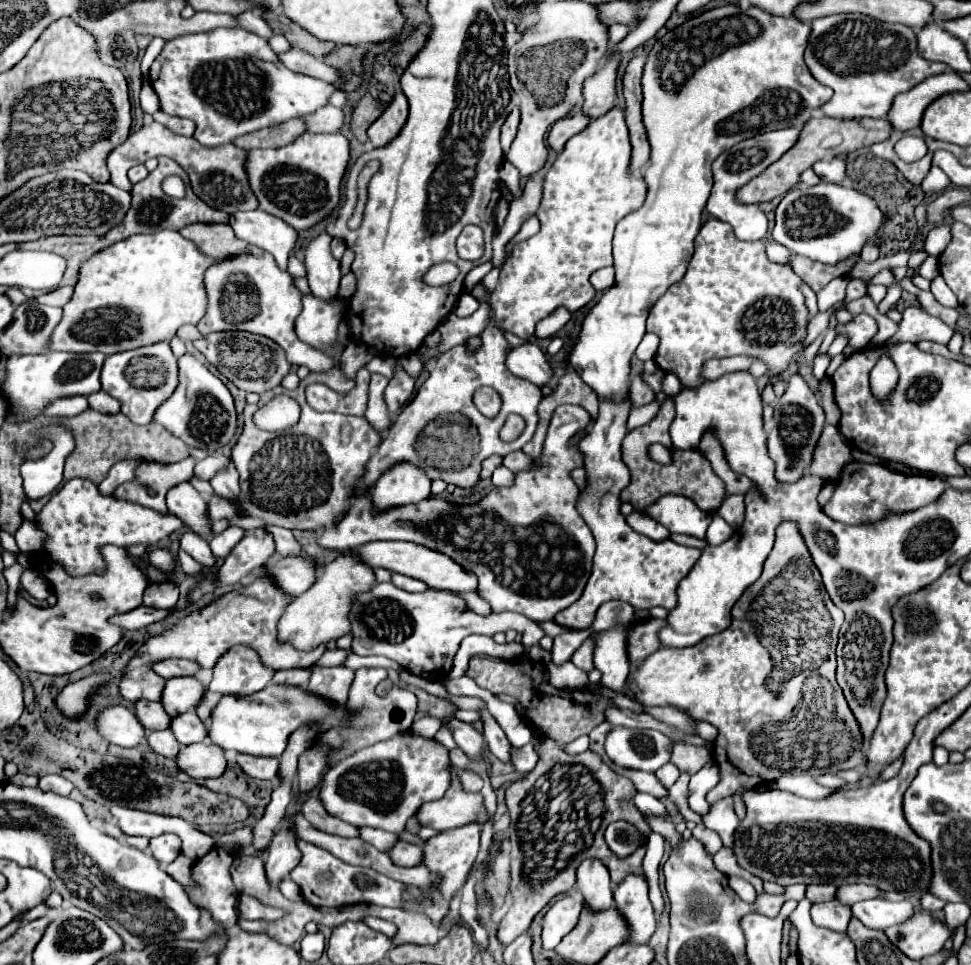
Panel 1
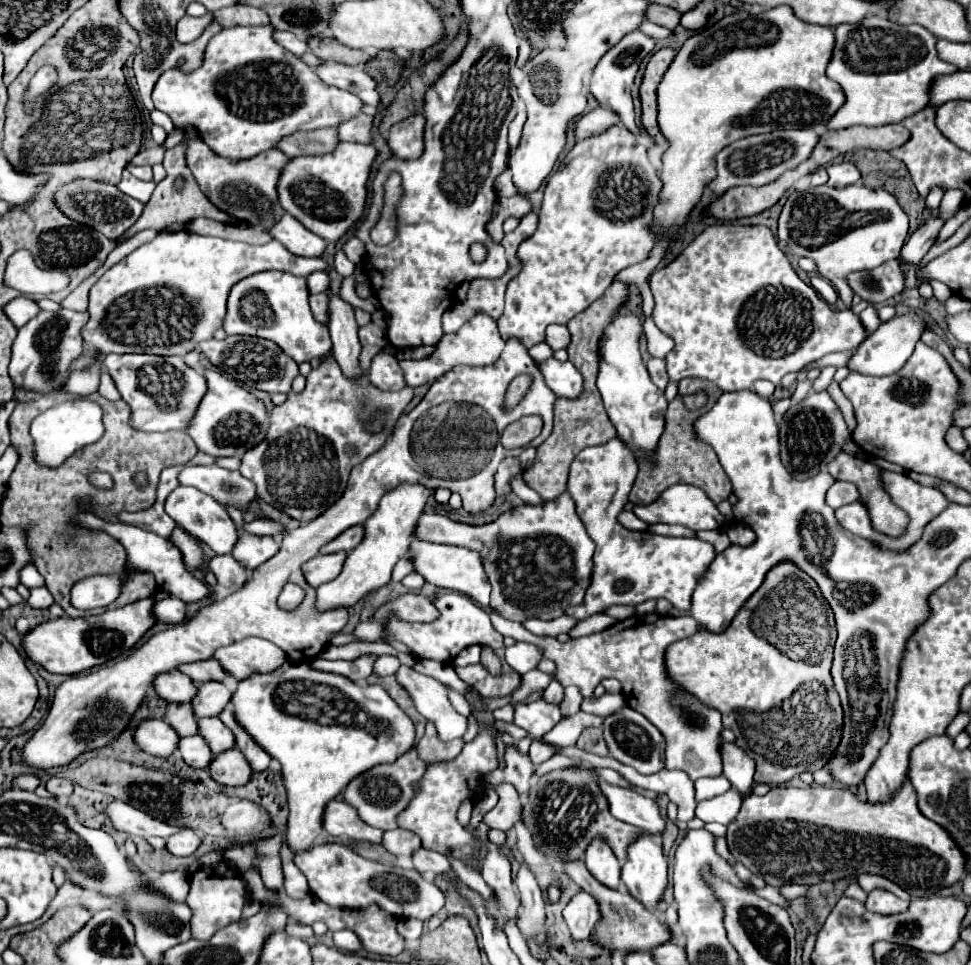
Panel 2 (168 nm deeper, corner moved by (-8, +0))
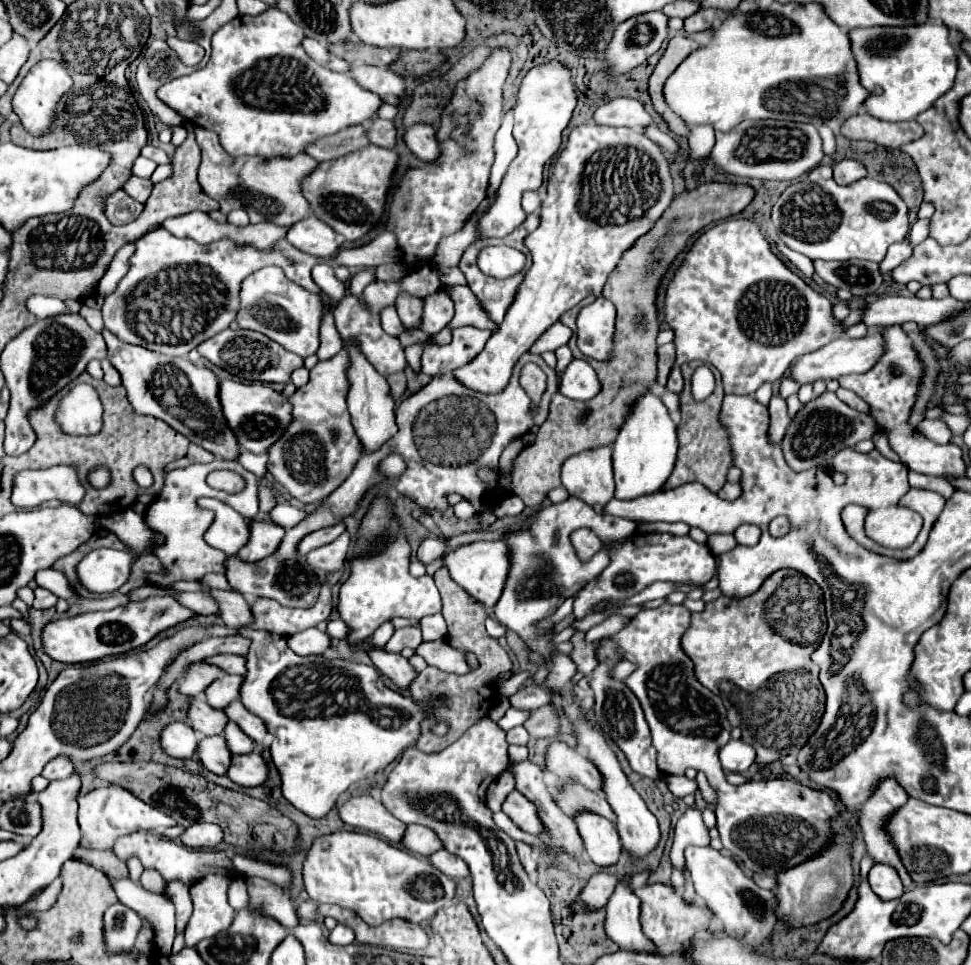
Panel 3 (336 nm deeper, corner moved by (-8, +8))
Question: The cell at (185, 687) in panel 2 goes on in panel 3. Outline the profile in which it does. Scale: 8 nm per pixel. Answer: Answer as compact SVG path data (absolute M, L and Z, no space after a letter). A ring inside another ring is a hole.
M193 663L189 667L189 671L185 673L185 677L181 681L177 681L177 689L183 693L183 695L189 695L189 697L195 697L199 693L203 693L219 675L223 673L223 669L217 669L209 663Z

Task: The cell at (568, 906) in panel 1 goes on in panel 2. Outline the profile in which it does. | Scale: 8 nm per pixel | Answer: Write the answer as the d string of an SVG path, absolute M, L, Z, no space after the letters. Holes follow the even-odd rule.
M581 891L577 893L569 903L567 907L563 909L563 919L569 927L569 933L575 941L583 941L589 937L589 933L593 931L595 923L599 921L599 907L597 907L597 901Z

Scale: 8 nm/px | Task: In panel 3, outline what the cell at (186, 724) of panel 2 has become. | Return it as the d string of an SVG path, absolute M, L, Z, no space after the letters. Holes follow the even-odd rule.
M195 697L191 701L191 707L189 707L189 725L199 731L201 735L217 735L215 731L223 733L225 725L227 725L227 717L225 717L225 711L221 709L213 709L203 697Z

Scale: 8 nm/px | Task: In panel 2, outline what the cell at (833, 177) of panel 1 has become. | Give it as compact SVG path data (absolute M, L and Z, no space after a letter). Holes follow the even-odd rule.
M837 163L837 165L829 165L827 167L827 173L829 173L829 185L831 187L847 187L851 183L857 183L861 179L861 173L857 171L857 167L853 163Z

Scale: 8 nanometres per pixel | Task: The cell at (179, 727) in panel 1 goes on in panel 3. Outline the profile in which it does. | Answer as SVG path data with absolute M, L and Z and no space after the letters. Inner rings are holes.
M229 721L229 725L225 727L223 737L227 739L231 753L251 753L257 749L257 745L253 745L253 741L249 741L249 737L245 737L245 733L241 733L237 725L233 725L233 721Z

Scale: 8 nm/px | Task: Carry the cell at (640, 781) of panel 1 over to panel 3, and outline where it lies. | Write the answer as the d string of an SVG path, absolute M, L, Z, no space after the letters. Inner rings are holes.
M545 705L545 707L537 709L537 711L531 711L531 715L523 723L523 727L527 729L527 733L531 737L549 737L549 739L557 737L559 723L555 719L555 709Z

